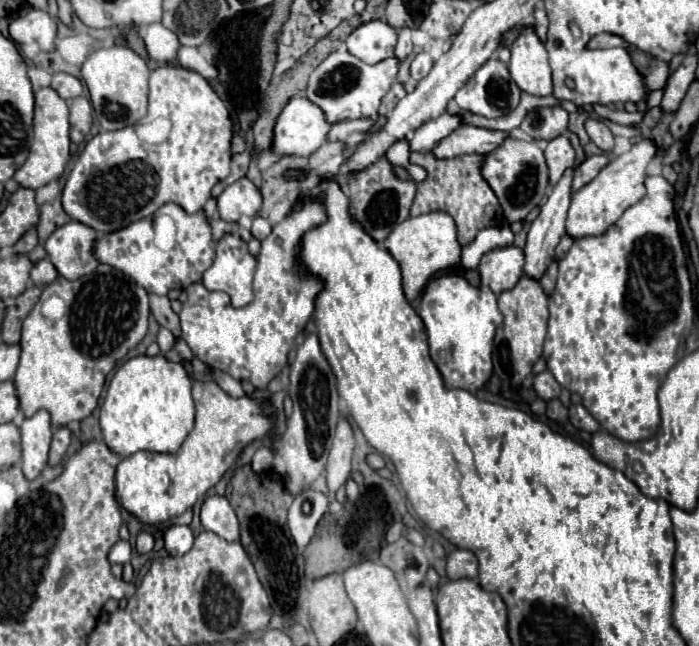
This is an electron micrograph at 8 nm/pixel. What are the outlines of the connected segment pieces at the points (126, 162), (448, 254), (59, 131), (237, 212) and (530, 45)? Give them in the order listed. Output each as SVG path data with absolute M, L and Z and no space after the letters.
M158 66L150 74L148 100L150 107L145 122L96 134L90 142L86 142L84 152L68 174L62 196L64 212L72 220L94 228L98 234L122 230L122 226L130 226L130 222L138 222L154 214L154 210L168 202L182 206L188 214L196 214L208 202L212 186L230 174L230 114L204 76L182 66Z
M428 212L416 218L408 218L390 232L384 246L394 256L394 260L400 264L404 294L410 302L422 292L422 288L426 286L432 274L460 264L462 246L458 244L456 234L458 234L456 222L446 212Z
M50 86L40 88L36 92L36 108L34 108L34 138L30 146L30 154L22 168L16 170L14 180L24 188L40 188L48 184L50 180L58 178L66 162L70 160L70 124L68 124L68 104L64 98L58 96L58 92Z
M240 178L234 184L226 186L218 196L218 212L226 222L238 222L240 216L256 216L262 206L262 196L258 188L248 180Z
M524 26L520 36L510 46L510 74L520 90L532 96L552 94L552 72L548 66L548 54L536 36L532 26Z

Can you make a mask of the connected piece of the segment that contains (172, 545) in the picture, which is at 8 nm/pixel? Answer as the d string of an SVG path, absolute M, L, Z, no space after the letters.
M176 524L164 532L164 542L166 542L166 550L172 556L182 556L192 548L194 534L192 534L190 526L178 526Z

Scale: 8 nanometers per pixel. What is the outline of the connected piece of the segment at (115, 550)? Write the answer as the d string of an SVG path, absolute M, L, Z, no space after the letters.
M119 540L110 550L108 559L111 564L125 564L130 562L133 554L131 544L125 540Z

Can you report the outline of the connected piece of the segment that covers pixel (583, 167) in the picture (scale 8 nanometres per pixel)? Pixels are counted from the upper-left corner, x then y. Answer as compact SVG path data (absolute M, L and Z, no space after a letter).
M606 154L586 158L586 160L578 166L578 174L574 174L574 182L572 182L574 192L580 190L584 184L588 184L606 164L608 164L608 156L606 156Z

